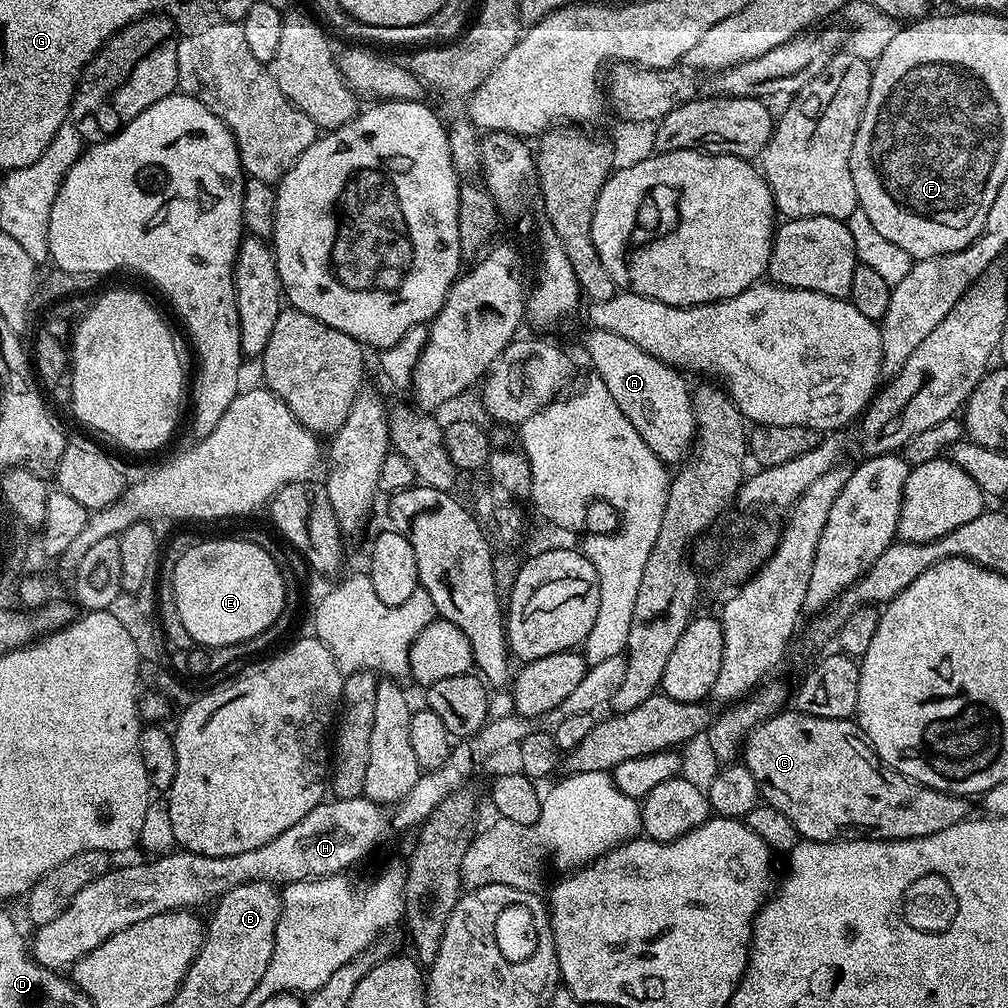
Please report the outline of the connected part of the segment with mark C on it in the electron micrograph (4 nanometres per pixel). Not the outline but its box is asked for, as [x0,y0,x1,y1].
[742,710,970,844]

